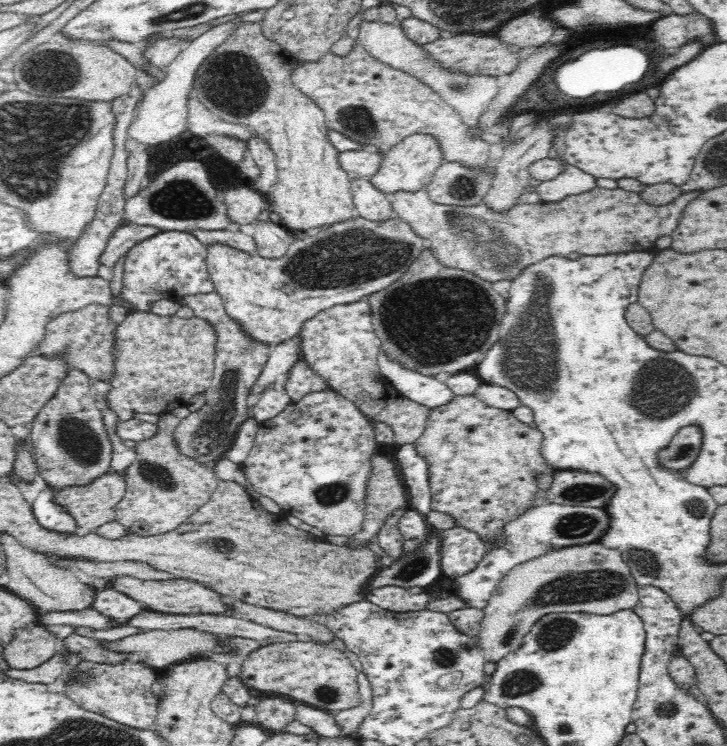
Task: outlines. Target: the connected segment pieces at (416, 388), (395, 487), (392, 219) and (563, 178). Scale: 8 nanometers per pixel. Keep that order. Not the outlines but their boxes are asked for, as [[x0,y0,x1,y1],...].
[[378,351,455,409],[347,455,407,549],[206,179,430,346],[536,164,596,203]]

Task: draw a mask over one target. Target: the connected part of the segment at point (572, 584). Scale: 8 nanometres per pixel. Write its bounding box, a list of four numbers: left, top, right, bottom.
[476,541,639,662]

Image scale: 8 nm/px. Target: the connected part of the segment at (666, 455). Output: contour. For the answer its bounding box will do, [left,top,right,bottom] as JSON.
[658,428,702,472]

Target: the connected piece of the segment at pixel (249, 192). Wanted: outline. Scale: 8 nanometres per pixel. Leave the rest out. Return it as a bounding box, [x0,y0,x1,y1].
[222,184,269,226]

